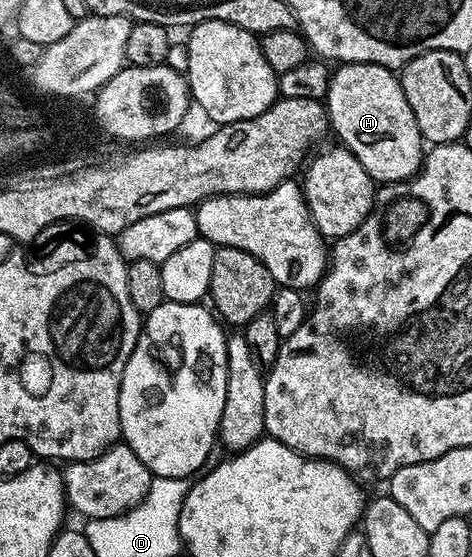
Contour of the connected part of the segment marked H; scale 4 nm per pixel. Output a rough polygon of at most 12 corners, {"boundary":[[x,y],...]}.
{"boundary":[[389,66],[331,73],[329,129],[375,183],[422,169],[416,116]]}

